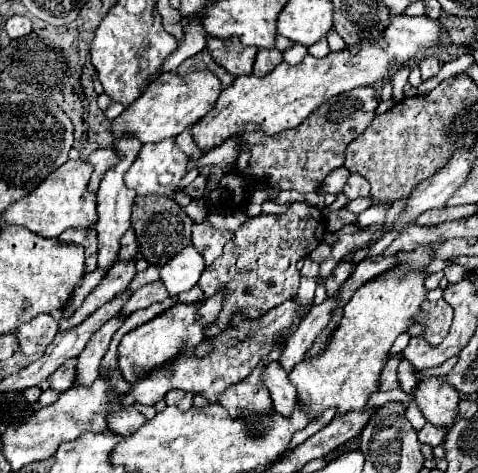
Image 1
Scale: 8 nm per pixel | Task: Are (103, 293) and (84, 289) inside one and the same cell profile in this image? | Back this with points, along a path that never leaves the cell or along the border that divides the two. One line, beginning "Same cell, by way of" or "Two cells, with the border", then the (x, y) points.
Two cells, with the border (60, 315), (66, 319), (71, 317), (75, 313), (75, 309), (79, 309), (81, 303), (85, 301), (85, 297), (105, 278), (108, 269)

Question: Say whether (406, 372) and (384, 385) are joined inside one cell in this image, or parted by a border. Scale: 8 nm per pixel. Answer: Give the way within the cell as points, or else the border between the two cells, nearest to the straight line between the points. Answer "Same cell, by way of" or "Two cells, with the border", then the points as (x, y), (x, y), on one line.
Two cells, with the border (400, 389), (397, 369), (404, 358)

